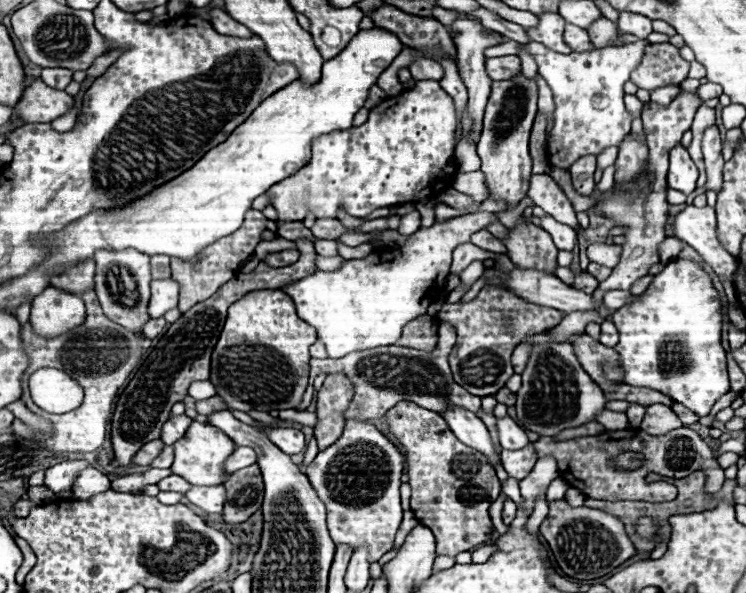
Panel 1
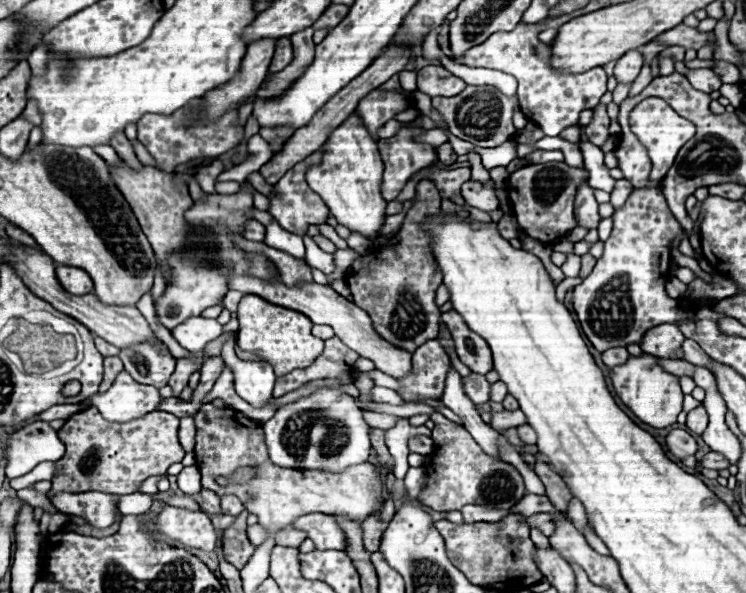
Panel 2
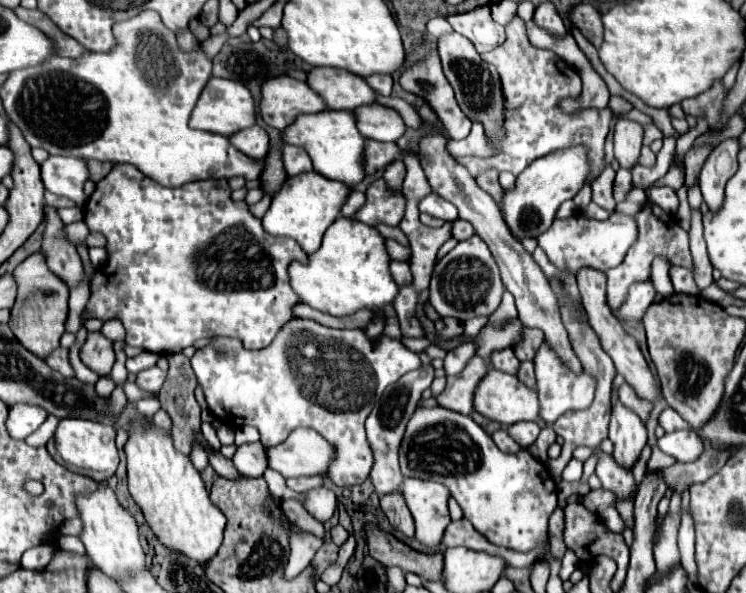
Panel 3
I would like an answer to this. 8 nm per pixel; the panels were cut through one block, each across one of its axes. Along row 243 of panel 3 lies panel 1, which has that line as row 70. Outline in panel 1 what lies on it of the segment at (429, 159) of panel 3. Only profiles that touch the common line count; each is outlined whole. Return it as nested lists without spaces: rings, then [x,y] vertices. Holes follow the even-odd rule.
[[[500,56],[486,60],[486,74],[492,80],[508,80],[520,72],[518,56]]]

